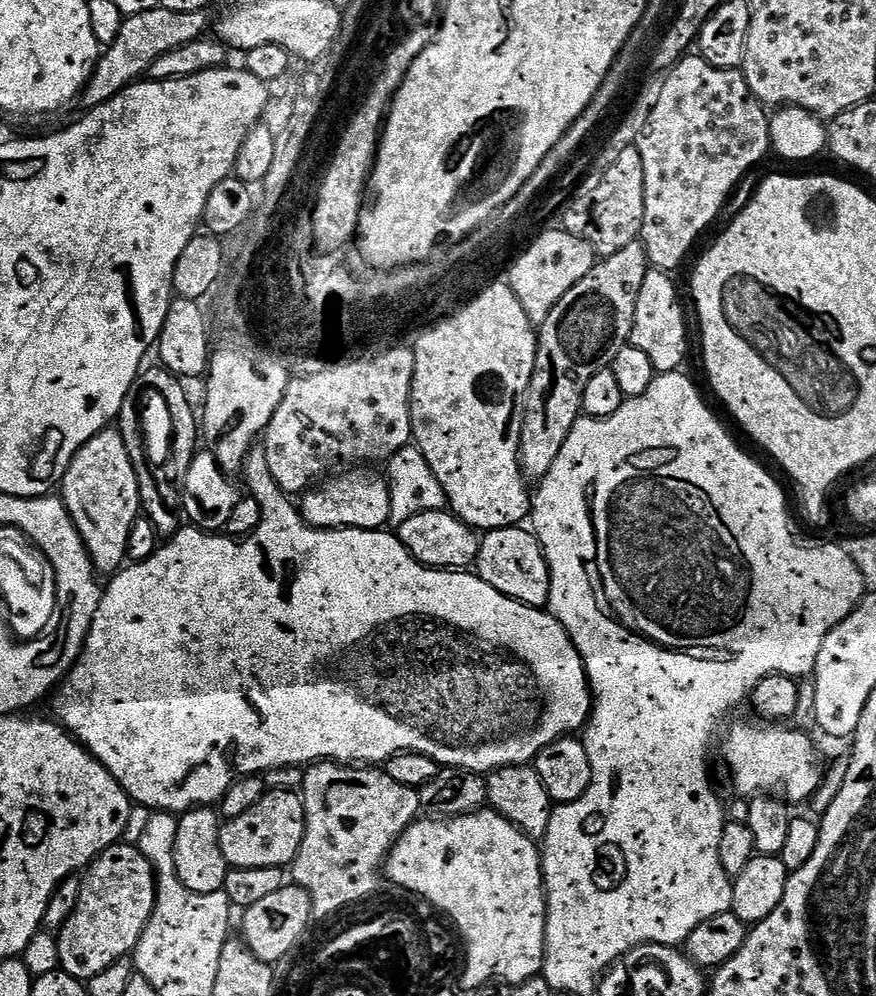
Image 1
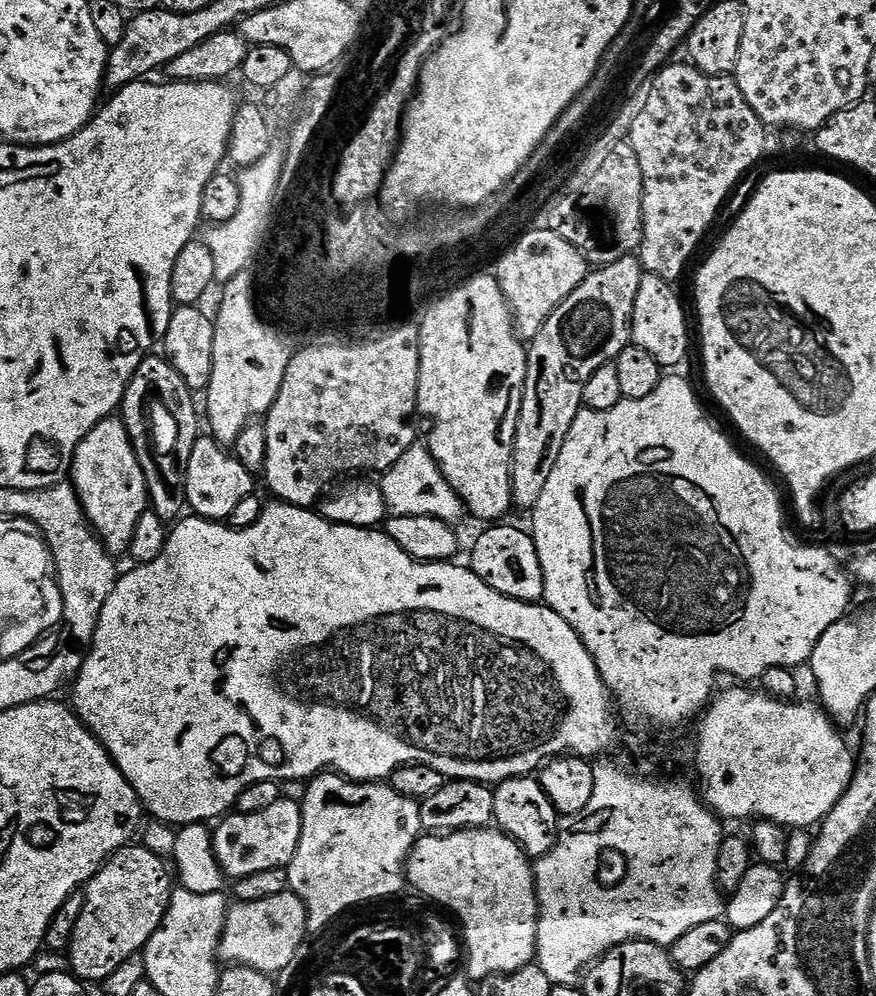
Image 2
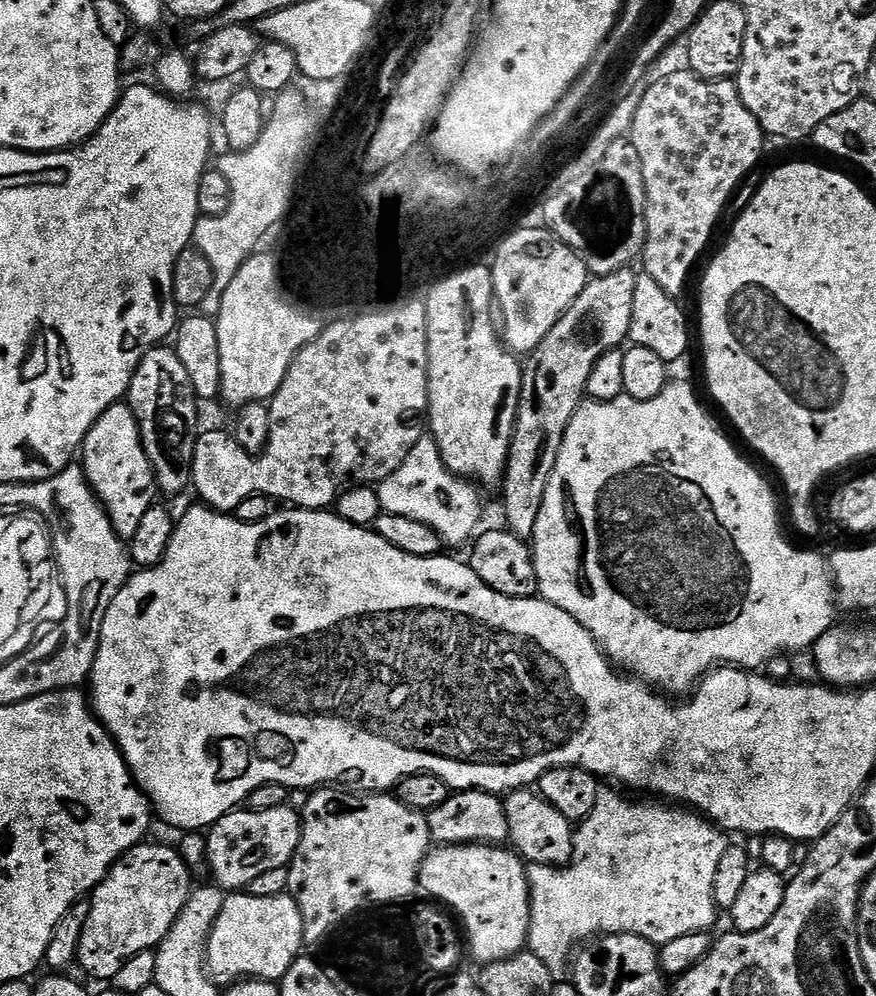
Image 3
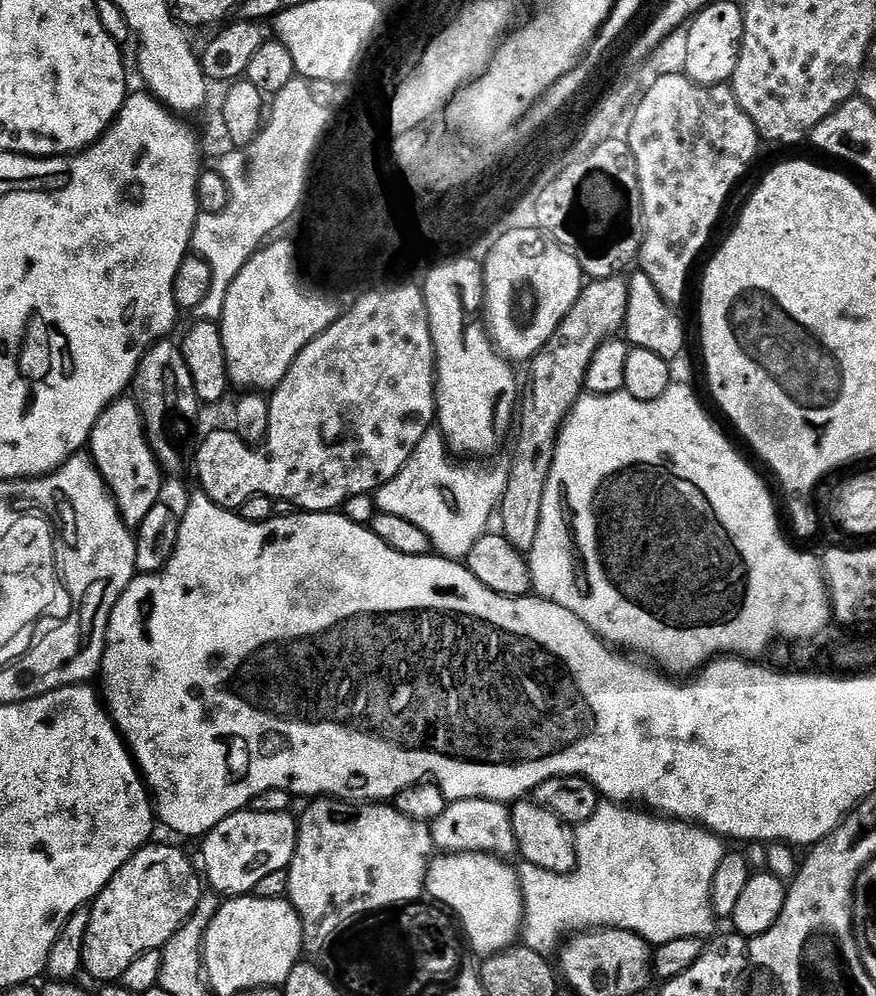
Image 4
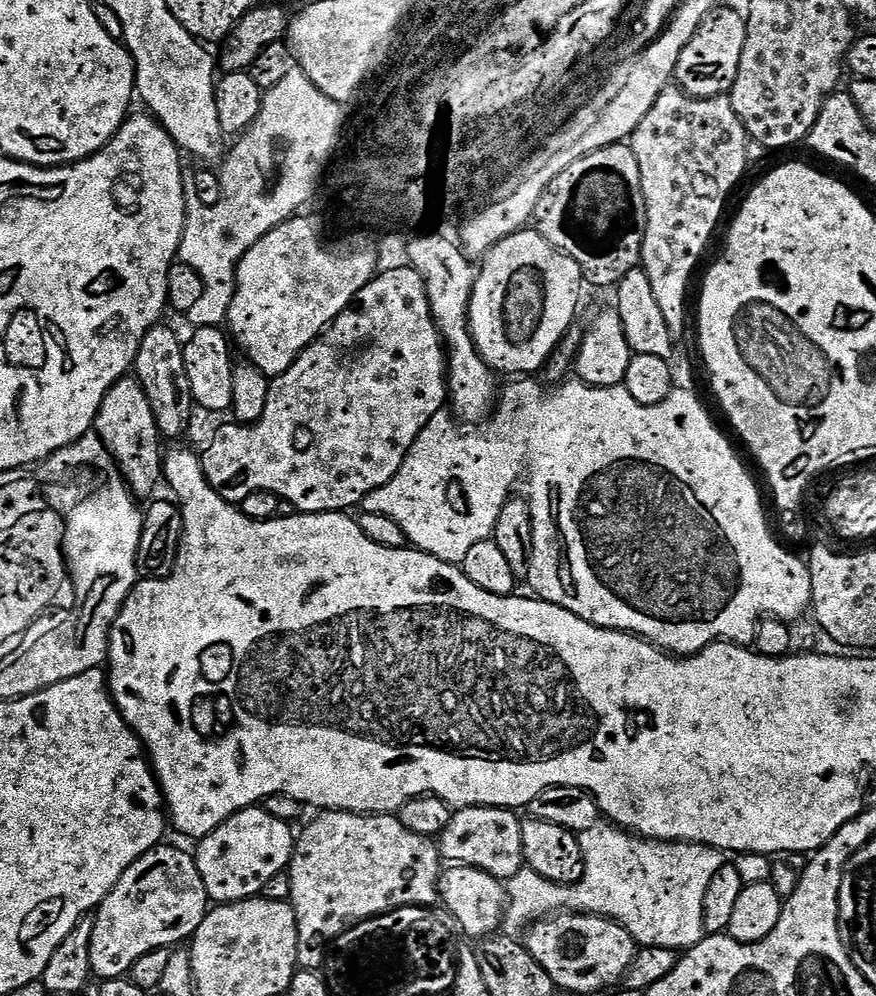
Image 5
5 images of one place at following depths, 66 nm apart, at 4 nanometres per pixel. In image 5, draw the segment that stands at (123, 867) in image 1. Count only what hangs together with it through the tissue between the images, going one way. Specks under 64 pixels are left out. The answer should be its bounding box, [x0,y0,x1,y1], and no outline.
[90,846,210,980]

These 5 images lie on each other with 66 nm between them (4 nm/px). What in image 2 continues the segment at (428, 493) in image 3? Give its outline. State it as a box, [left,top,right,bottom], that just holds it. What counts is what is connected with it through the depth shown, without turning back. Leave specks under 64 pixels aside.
[379,442,465,522]

